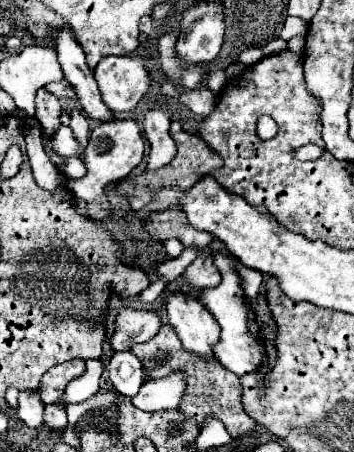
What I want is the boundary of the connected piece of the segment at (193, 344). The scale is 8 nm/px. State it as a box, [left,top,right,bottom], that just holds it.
[167,294,221,360]

